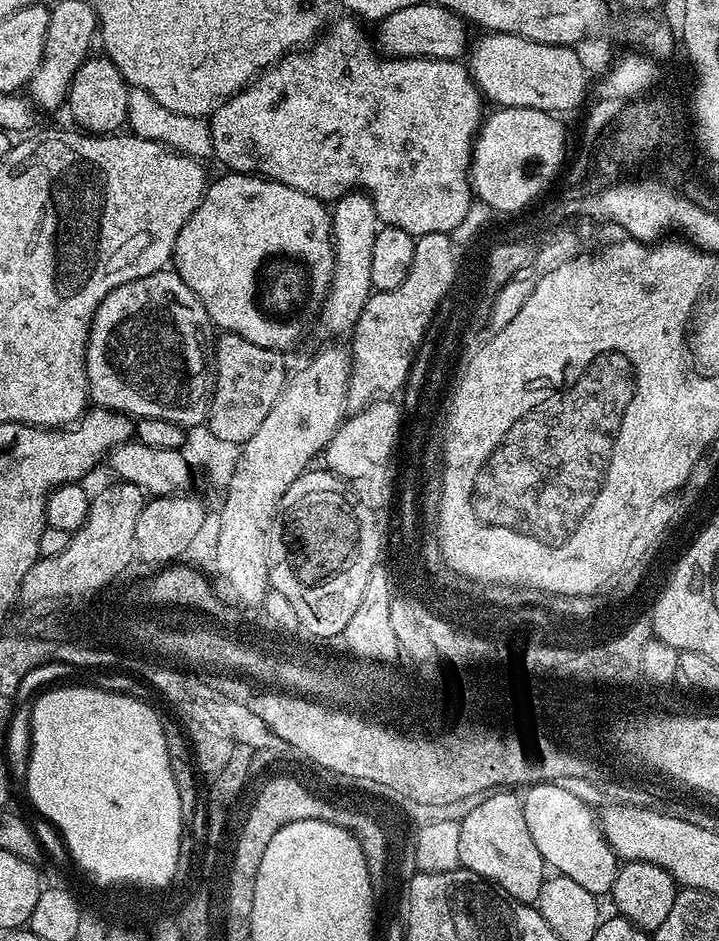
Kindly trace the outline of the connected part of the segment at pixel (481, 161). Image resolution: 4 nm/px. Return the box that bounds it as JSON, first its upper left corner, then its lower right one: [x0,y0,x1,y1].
[470,107,564,213]

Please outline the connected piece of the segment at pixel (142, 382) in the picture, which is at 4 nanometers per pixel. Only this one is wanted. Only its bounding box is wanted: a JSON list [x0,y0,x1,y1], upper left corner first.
[86,270,216,430]

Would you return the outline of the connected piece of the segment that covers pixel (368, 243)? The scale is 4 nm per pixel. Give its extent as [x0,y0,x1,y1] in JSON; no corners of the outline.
[318,190,378,335]

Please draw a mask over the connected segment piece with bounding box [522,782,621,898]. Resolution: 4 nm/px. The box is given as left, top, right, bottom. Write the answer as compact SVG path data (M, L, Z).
M560 782L533 784L523 793L526 826L530 829L530 838L538 846L545 865L553 873L578 882L578 886L590 890L598 898L609 895L614 886L621 861L615 850L604 841L604 832L600 829L597 813L580 796L571 792L571 787Z

